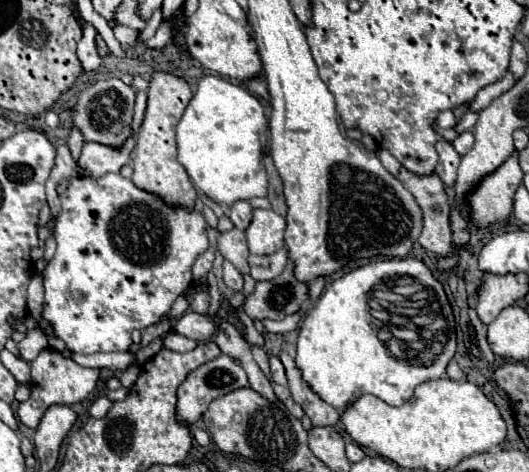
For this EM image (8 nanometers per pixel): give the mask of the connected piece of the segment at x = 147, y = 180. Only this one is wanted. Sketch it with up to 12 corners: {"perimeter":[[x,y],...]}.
{"perimeter":[[156,72],[136,136],[132,182],[192,210],[176,124],[192,90]]}

